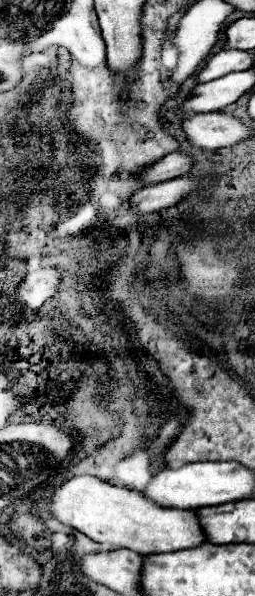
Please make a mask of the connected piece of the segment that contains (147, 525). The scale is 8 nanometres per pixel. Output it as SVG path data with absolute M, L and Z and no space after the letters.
M92 475L72 477L70 481L66 481L52 495L50 511L64 525L82 531L100 545L112 549L126 547L140 555L194 549L204 543L204 535L200 535L200 523L196 523L194 509L156 507L156 503L148 503L148 499L144 499L142 491L118 487Z

